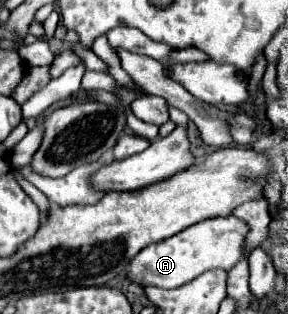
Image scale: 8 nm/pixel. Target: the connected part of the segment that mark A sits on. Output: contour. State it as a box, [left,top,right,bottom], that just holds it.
[129,216,247,288]

